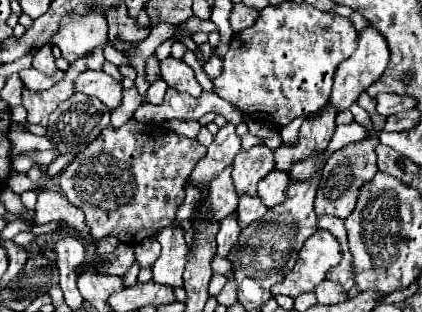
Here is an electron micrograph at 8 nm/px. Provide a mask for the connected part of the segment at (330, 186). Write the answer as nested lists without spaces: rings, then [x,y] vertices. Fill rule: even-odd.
[[[363,92],[357,100],[357,104],[365,109],[371,117],[374,125],[373,134],[369,134],[363,142],[353,142],[343,146],[341,150],[337,150],[323,166],[321,170],[321,180],[319,180],[319,194],[315,198],[315,212],[317,214],[331,214],[331,216],[339,216],[339,218],[347,218],[357,202],[359,190],[363,186],[363,182],[369,182],[375,174],[377,174],[377,154],[375,154],[375,146],[379,144],[379,134],[383,132],[383,122],[386,118],[380,116],[376,112],[376,99],[371,98],[367,92]]]

